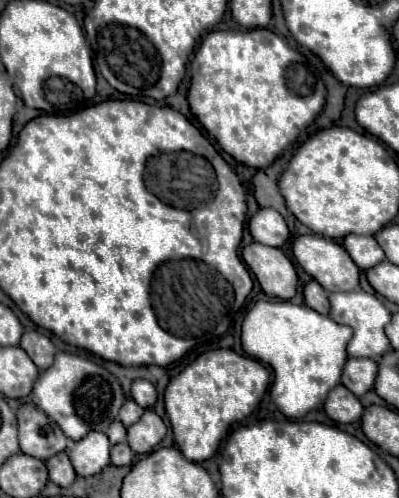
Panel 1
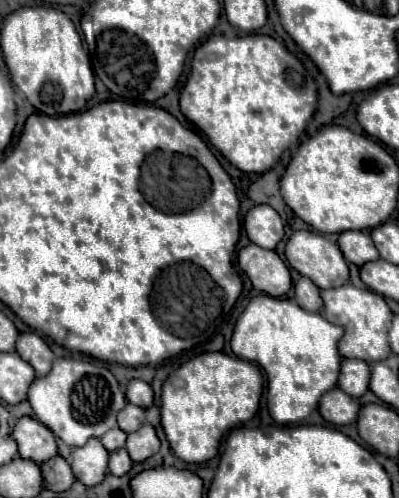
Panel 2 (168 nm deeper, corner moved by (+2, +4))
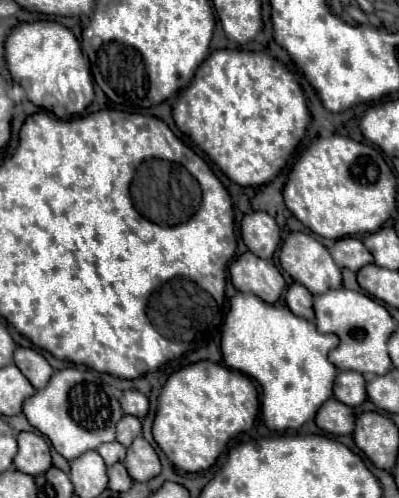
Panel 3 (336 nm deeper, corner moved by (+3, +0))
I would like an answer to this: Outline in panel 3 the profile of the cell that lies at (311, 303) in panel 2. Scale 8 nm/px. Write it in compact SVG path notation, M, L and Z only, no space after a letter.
M293 283L289 289L287 289L287 295L285 295L285 303L287 307L299 315L299 317L305 317L305 319L315 319L315 311L313 311L313 295L309 293L307 287L303 287L301 283Z

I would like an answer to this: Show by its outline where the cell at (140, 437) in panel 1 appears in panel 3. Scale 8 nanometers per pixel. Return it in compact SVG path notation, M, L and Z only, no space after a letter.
M135 437L127 449L125 467L133 481L149 481L161 473L161 463L155 449L145 441L145 437Z

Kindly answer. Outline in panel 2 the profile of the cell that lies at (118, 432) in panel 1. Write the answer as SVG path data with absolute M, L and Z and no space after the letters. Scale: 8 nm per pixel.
M118 427L116 429L112 429L112 431L108 431L100 441L102 441L102 445L112 453L112 451L116 451L116 449L122 449L124 445L126 445L126 433L124 431L120 431Z

